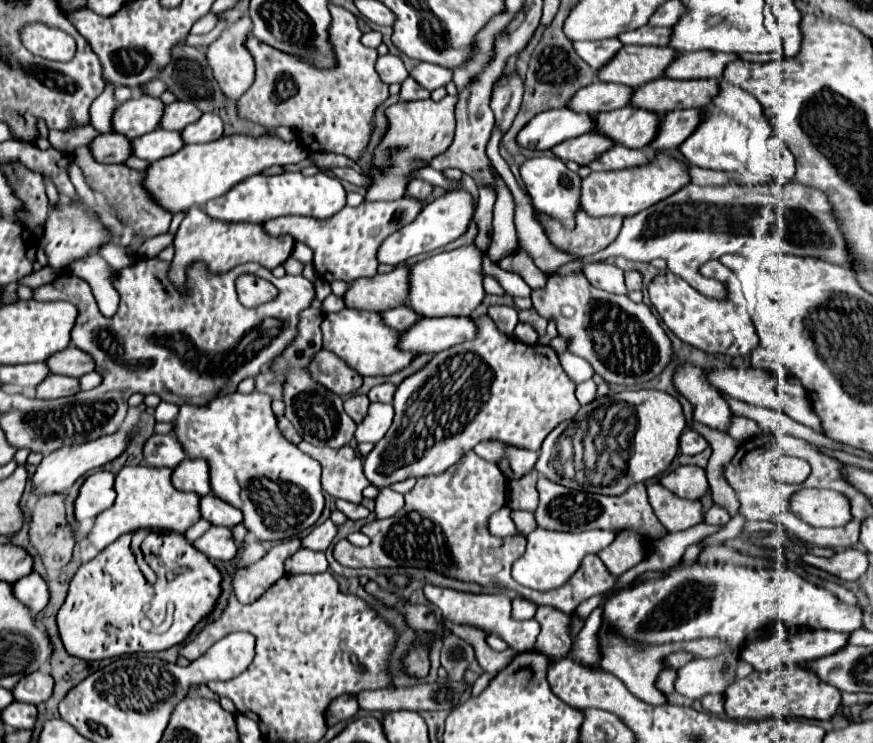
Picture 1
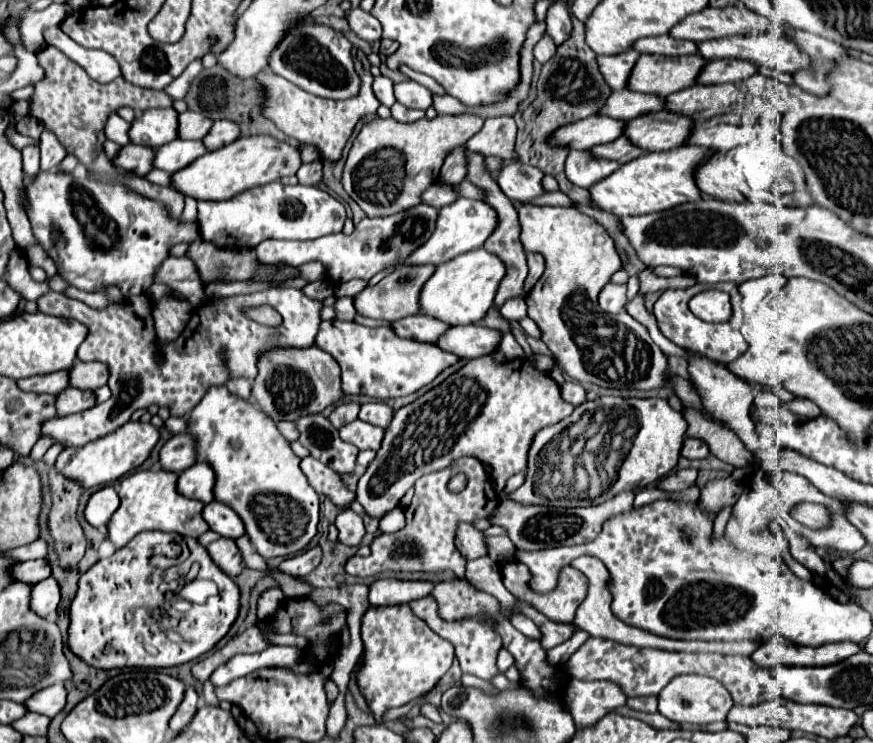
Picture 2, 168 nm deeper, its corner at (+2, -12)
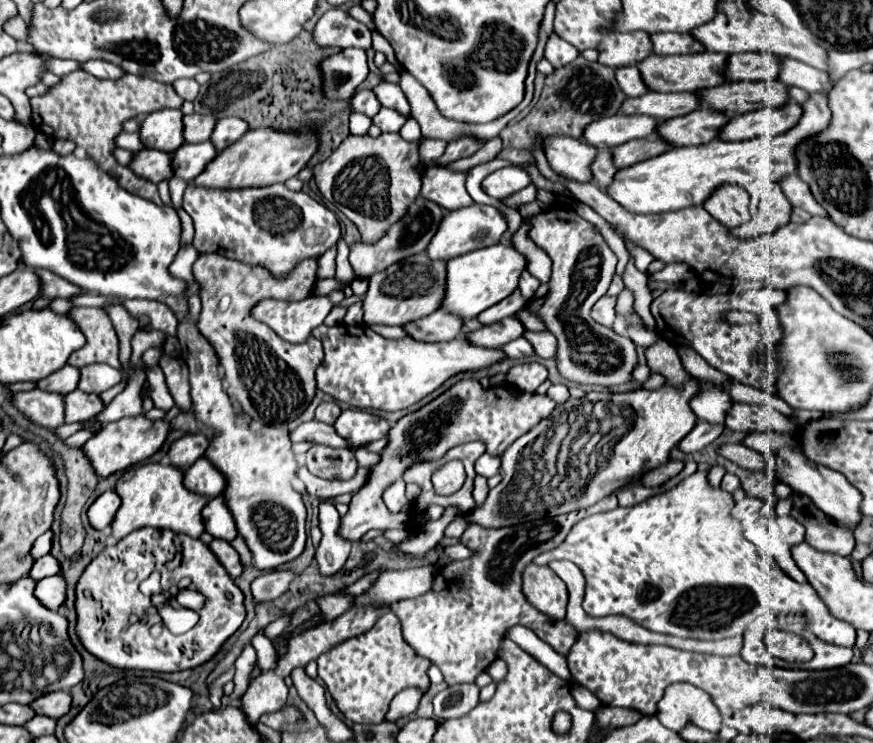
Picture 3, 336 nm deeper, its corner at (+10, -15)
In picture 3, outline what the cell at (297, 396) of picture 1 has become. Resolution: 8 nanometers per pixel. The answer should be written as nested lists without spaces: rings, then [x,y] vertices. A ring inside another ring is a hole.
[[[316,443],[306,453],[306,467],[316,477],[348,481],[356,475],[358,461],[348,449],[332,449]]]

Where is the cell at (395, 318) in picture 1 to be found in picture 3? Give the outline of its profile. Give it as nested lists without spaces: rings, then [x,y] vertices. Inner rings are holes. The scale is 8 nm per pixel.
[[[440,309],[428,315],[426,319],[418,319],[404,325],[404,329],[408,331],[410,337],[420,339],[420,341],[448,341],[460,335],[462,325],[464,321],[458,315]]]

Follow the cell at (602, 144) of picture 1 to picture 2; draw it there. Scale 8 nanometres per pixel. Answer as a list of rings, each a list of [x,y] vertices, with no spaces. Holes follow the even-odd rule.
[[[620,136],[614,142],[590,148],[590,154],[596,158],[606,158],[606,160],[616,160],[618,164],[626,164],[626,162],[638,158],[642,154],[642,150],[636,148],[628,138]]]

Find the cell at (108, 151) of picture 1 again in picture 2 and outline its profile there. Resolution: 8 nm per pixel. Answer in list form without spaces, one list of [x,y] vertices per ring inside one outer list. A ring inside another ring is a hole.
[[[126,144],[112,158],[112,164],[126,170],[126,172],[136,174],[136,176],[146,176],[152,170],[152,154],[154,154],[152,148]]]

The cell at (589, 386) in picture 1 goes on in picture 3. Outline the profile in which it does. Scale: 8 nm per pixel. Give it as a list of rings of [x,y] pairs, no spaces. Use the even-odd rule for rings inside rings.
[[[552,385],[548,389],[548,397],[552,401],[556,401],[556,403],[564,403],[570,397],[570,393],[568,393],[568,387],[566,385]]]

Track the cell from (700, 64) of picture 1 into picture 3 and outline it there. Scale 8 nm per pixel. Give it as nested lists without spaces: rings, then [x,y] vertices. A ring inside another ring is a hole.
[[[772,53],[730,55],[728,81],[780,81],[780,57]]]

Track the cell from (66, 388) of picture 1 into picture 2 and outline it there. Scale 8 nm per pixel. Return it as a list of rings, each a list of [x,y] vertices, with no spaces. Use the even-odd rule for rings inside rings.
[[[66,388],[60,394],[56,394],[56,412],[58,416],[74,414],[92,408],[94,402],[94,392],[92,390],[78,390],[78,388]]]

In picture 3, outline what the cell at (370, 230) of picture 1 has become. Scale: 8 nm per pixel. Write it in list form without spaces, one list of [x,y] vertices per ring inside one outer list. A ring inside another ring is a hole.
[[[422,195],[410,205],[408,213],[404,215],[404,219],[400,219],[400,223],[392,225],[392,229],[388,229],[388,233],[374,245],[368,245],[368,243],[356,243],[350,247],[350,263],[354,267],[354,273],[356,277],[372,277],[374,273],[378,271],[384,271],[388,265],[396,263],[396,261],[402,261],[410,255],[416,255],[416,253],[422,253],[430,239],[436,235],[438,231],[438,225],[442,221],[442,217],[446,215],[446,209],[436,205],[434,201],[430,199],[424,199]]]

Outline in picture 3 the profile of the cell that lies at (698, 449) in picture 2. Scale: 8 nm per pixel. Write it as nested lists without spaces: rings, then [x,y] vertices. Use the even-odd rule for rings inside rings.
[[[698,421],[696,427],[680,441],[680,449],[684,453],[696,453],[702,447],[710,445],[712,441],[716,441],[724,431],[724,425],[712,425],[706,421]]]

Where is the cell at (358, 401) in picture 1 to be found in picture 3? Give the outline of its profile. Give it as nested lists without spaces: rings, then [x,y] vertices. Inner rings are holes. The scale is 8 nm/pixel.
[[[334,401],[320,403],[316,409],[316,421],[328,423],[328,425],[332,425],[336,421],[336,415],[340,415],[340,407]]]

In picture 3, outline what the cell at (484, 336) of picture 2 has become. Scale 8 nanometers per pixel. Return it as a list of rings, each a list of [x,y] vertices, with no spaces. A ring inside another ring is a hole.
[[[506,317],[504,321],[498,321],[494,325],[486,325],[474,333],[468,335],[472,343],[480,343],[480,347],[502,347],[518,337],[522,337],[524,325],[518,317]]]

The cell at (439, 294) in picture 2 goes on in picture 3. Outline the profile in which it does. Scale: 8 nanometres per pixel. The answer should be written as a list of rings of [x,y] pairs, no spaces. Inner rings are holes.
[[[496,243],[492,247],[476,249],[468,255],[460,255],[448,261],[448,291],[444,297],[444,311],[452,311],[462,319],[478,317],[484,309],[496,305],[508,297],[520,281],[522,271],[526,269],[526,257],[514,247]]]

